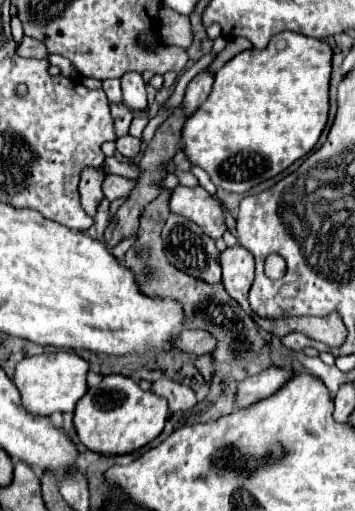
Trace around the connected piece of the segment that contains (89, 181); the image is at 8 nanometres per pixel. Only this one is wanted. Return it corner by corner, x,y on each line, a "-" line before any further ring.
87,167
81,173
81,183
79,183
79,193
81,193
81,205
87,215
95,215
99,201
103,199
101,193
101,183
105,179
105,171
101,167

